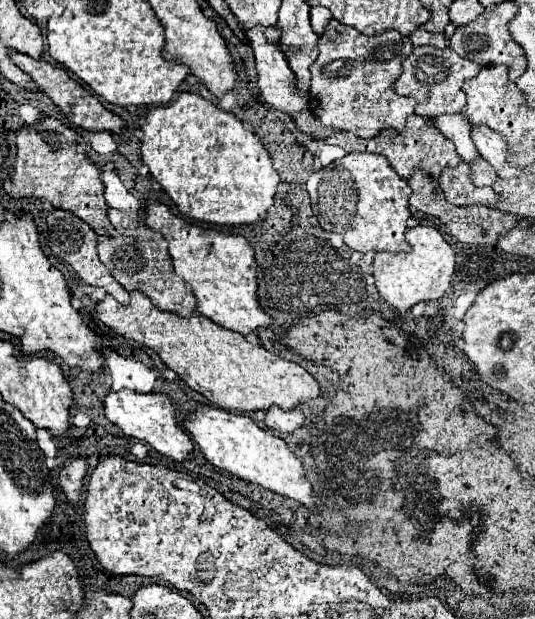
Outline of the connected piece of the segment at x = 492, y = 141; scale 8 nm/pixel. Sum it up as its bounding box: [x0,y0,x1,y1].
[471,126,509,176]

